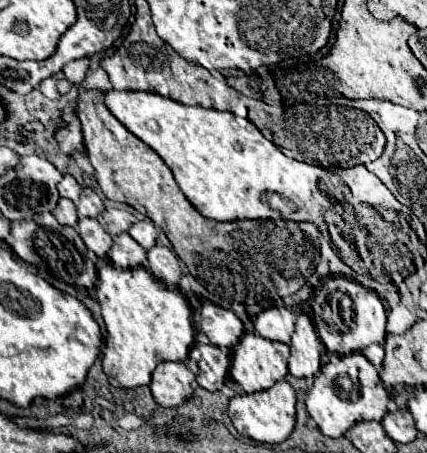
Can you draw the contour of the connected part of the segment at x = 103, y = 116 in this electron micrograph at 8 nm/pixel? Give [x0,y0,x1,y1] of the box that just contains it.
[78,91,320,309]

